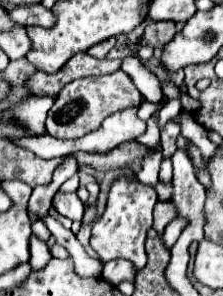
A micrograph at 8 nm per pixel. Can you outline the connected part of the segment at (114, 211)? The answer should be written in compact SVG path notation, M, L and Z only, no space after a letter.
M117 178L111 184L107 206L103 214L93 222L91 228L91 246L99 254L99 260L105 264L115 258L127 258L141 270L147 262L145 254L145 234L153 226L153 208L157 204L157 192L149 184L141 184L131 178Z

